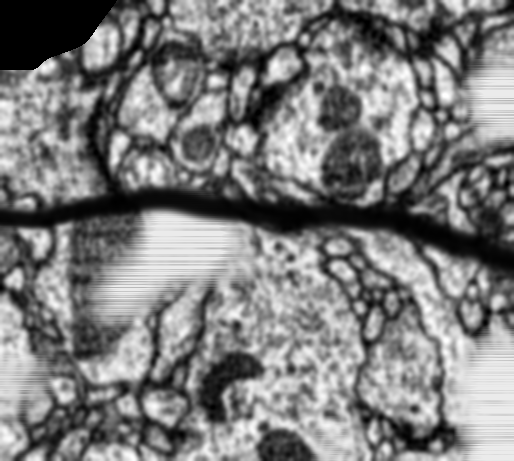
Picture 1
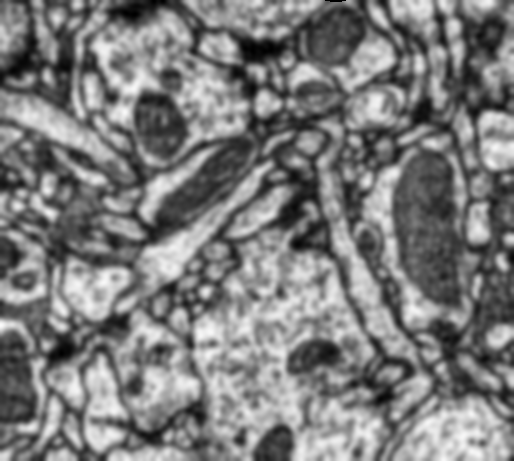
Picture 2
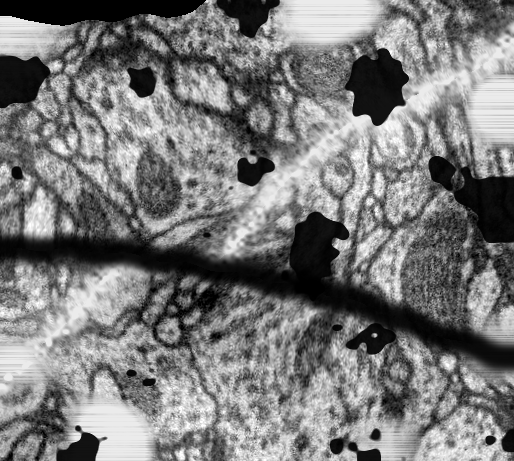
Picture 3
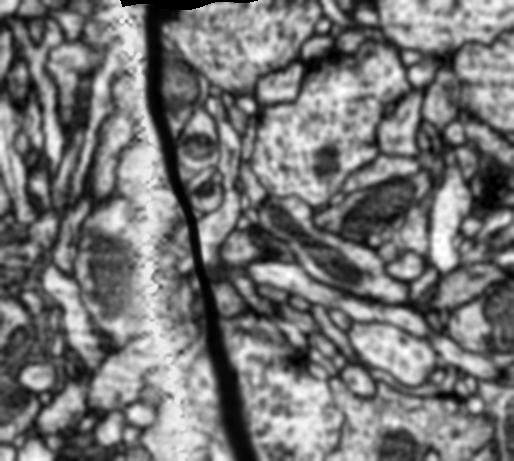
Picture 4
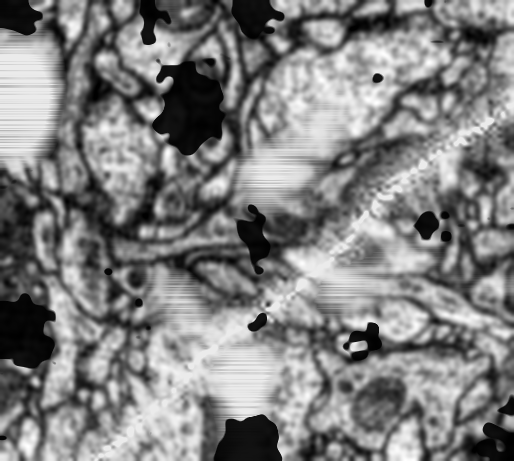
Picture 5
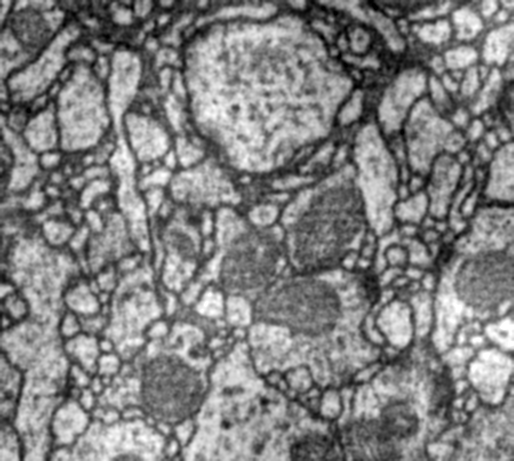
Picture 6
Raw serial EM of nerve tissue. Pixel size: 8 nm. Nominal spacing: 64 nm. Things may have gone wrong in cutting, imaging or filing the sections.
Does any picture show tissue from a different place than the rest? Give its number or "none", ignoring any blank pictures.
6

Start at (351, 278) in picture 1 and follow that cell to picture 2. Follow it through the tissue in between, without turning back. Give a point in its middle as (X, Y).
(213, 272)

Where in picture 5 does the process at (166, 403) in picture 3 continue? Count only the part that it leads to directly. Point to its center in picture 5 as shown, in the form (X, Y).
(369, 395)

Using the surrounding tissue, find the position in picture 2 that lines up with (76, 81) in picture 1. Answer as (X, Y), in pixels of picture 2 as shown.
(438, 14)

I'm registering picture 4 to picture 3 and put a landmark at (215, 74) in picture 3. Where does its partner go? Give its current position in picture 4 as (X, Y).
(257, 87)

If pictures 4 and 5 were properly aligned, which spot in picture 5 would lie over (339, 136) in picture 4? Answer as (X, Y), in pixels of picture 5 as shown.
(371, 95)

